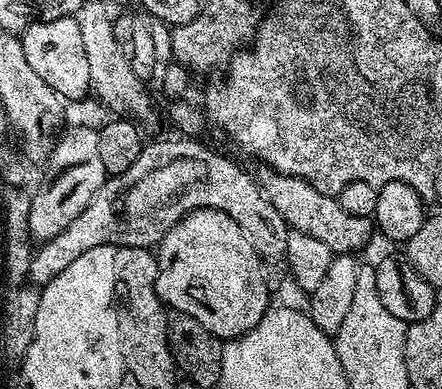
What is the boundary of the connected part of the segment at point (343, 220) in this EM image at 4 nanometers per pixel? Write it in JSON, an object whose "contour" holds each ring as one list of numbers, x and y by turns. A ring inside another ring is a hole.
{"contour":[[267,167,255,170,254,176,260,182,261,189,274,203,282,219,286,219,289,230,298,229,308,235,314,235,314,239,322,239,326,247,330,247,333,255,359,254,359,249,374,237,374,221,372,217,359,217,350,215,340,206,339,200,331,193,318,191,306,179,277,173]]}

